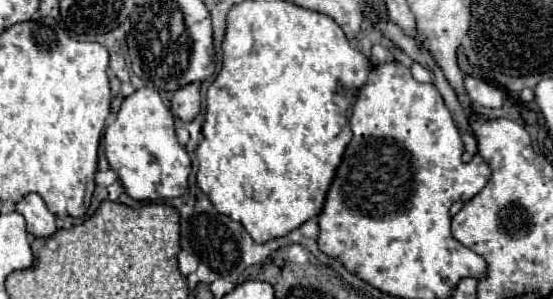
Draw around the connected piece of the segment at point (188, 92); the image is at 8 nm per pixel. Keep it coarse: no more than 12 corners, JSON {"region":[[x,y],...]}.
{"region":[[197,82],[173,92],[171,110],[183,122],[201,108]]}

